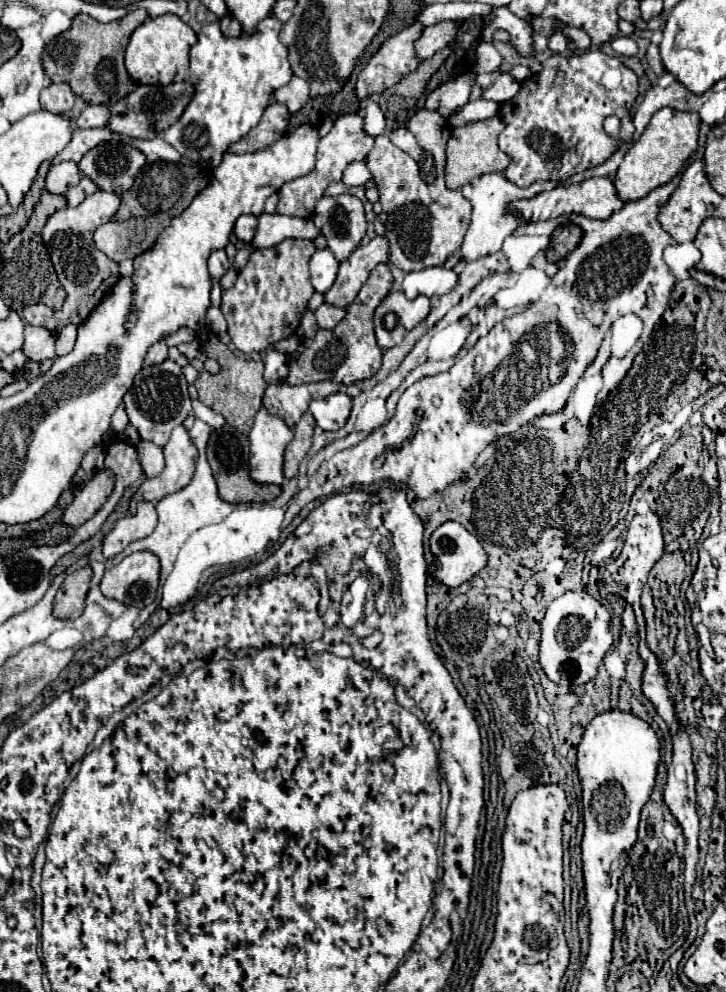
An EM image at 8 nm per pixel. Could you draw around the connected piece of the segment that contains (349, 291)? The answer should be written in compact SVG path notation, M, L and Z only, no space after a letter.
M375 235L367 245L359 245L349 259L341 261L333 287L325 293L325 303L335 307L347 307L359 293L361 285L369 277L371 269L389 259L389 239Z

